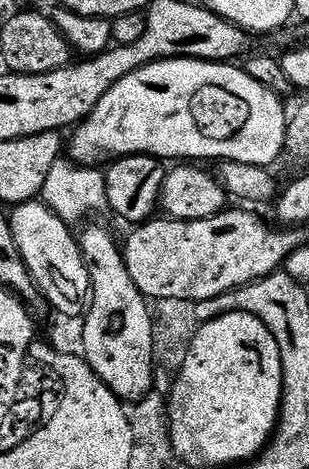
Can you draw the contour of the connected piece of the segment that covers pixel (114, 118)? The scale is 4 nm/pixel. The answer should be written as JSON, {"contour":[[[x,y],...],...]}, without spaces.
{"contour":[[[161,58],[151,63],[143,64],[142,67],[135,69],[133,72],[127,73],[126,76],[120,77],[101,97],[98,103],[91,109],[89,115],[76,124],[72,128],[73,136],[67,139],[67,155],[74,163],[82,165],[100,164],[100,159],[108,160],[110,157],[119,155],[152,155],[162,161],[205,161],[201,159],[213,159],[212,161],[220,161],[222,159],[234,159],[235,161],[243,161],[244,163],[254,163],[260,167],[272,164],[272,159],[282,154],[285,145],[285,125],[287,122],[287,107],[283,104],[282,96],[274,93],[271,89],[267,89],[267,85],[263,85],[259,81],[255,81],[255,77],[251,77],[245,72],[244,66],[238,65],[233,61],[213,62],[205,59],[190,58]]]}

